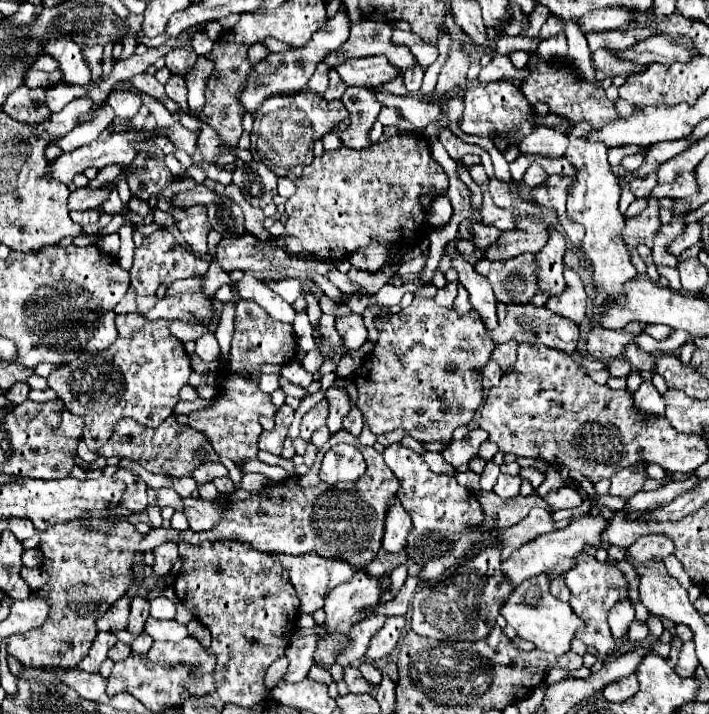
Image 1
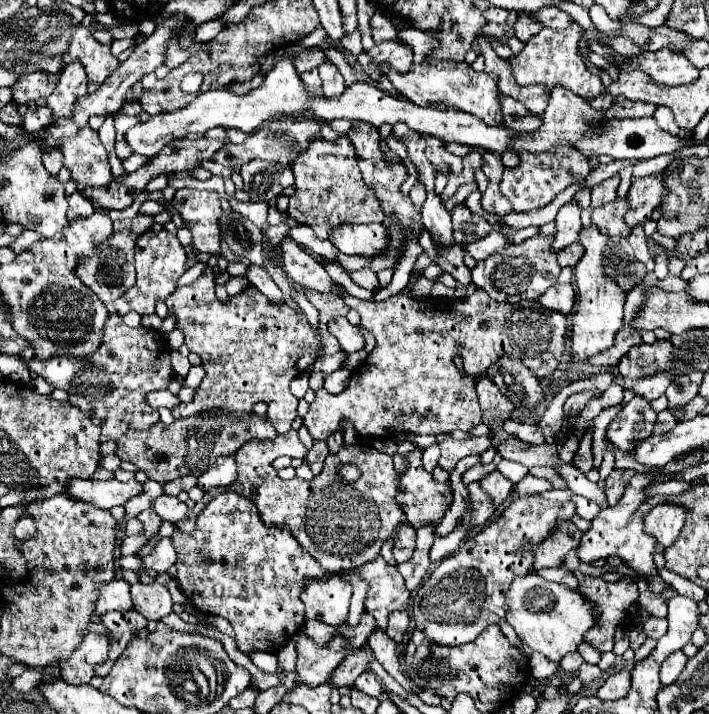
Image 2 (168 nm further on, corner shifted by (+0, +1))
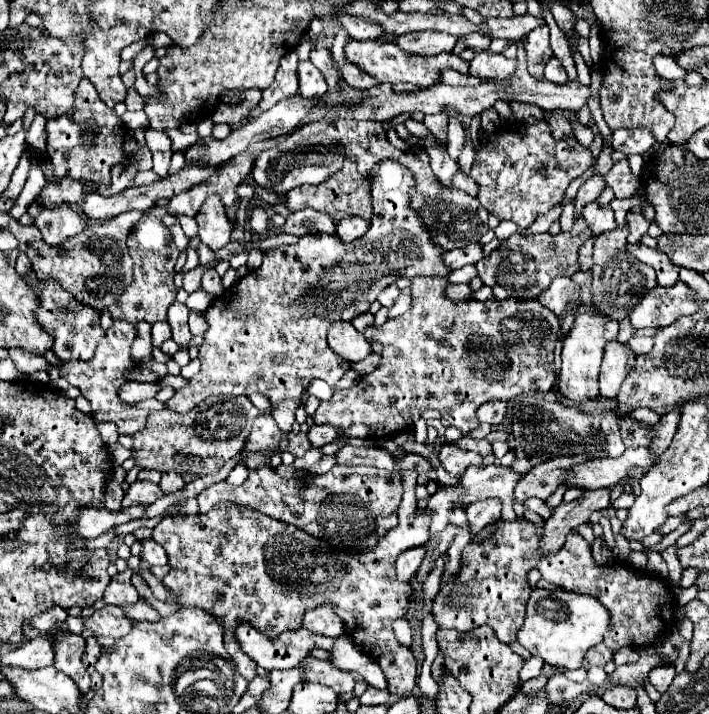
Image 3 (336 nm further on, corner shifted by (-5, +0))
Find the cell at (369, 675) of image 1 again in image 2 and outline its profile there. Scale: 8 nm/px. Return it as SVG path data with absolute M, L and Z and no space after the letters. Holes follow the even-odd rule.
M372 672L360 674L358 680L356 680L356 684L354 684L354 688L360 690L360 692L364 692L364 694L368 694L368 696L374 696L374 698L378 698L382 694L382 684L378 682L378 678Z

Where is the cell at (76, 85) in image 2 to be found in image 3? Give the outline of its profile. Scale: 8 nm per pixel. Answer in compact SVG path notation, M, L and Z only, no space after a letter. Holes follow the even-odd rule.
M83 77L75 91L71 113L51 117L45 125L47 155L53 161L57 179L75 179L89 185L109 185L111 167L124 160L123 138L126 128L113 108L107 107L97 95L95 85Z

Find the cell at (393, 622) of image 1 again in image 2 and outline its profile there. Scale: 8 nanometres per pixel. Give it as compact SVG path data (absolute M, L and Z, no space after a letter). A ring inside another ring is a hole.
M364 646L358 654L352 654L352 656L346 656L338 666L336 666L336 672L332 672L332 676L328 678L328 684L340 688L340 686L352 686L354 680L366 672L366 666L368 662L374 660L374 652Z

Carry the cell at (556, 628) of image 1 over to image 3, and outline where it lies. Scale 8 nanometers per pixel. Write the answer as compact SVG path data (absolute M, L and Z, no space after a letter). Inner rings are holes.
M535 587L529 601L525 623L517 631L517 641L531 651L531 655L541 657L545 663L559 665L565 669L579 669L587 649L603 641L609 625L609 611L591 595L581 595L565 589L539 589Z

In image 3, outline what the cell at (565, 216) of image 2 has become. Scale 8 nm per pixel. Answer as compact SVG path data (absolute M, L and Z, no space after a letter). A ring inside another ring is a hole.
M599 175L587 179L587 181L581 185L581 189L577 191L577 197L575 197L575 215L577 215L577 217L581 215L581 209L583 209L587 203L593 203L593 201L599 197L599 193L601 193L603 187L605 187L605 181L603 181L603 177L599 177Z

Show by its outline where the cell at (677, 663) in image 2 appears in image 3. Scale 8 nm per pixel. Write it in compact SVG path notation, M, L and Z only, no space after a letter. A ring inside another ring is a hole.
M675 665L655 667L655 669L649 673L649 681L653 683L653 687L655 687L659 693L665 693L665 689L667 689L669 683L673 681L673 677L675 677Z

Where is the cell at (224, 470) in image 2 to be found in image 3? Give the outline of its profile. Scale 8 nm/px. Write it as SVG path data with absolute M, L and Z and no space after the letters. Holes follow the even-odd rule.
M237 463L237 465L229 471L225 483L231 485L231 487L237 487L237 485L241 485L245 479L247 479L247 469L245 469L243 463Z

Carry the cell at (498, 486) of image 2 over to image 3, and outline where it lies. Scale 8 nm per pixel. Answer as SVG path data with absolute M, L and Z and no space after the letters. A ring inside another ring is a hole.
M483 499L475 501L465 509L467 519L471 523L471 531L479 533L487 525L495 525L501 517L501 501L499 499Z

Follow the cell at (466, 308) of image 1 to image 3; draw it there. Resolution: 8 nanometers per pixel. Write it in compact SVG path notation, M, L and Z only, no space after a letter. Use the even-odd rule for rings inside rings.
M379 161L371 169L371 197L373 197L373 219L369 233L361 241L341 245L335 235L305 235L295 245L281 245L265 251L263 265L245 275L235 287L223 297L211 301L211 307L203 311L209 323L205 343L199 345L198 359L201 371L189 381L185 389L179 389L173 399L167 401L169 411L189 413L209 395L251 395L261 393L271 401L271 417L279 431L289 433L295 423L295 411L301 405L301 395L307 391L313 379L323 379L331 387L349 371L349 363L331 351L327 343L327 329L335 319L351 321L365 313L371 301L377 299L379 291L395 283L397 277L425 275L425 277L447 277L451 267L445 265L445 249L435 245L425 221L417 209L411 207L409 191L415 187L413 173L399 161Z

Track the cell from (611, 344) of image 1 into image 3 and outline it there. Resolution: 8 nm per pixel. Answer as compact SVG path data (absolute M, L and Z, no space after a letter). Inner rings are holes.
M609 341L609 345L605 345L605 357L599 371L599 389L603 397L617 397L623 379L633 367L633 361L635 353L629 345L619 341Z

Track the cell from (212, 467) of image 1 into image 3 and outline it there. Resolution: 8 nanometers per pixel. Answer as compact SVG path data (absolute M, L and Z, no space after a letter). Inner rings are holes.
M135 481L127 491L125 497L121 501L121 507L129 507L129 505L151 505L153 501L161 499L164 493L159 489L157 483L149 483L149 481Z

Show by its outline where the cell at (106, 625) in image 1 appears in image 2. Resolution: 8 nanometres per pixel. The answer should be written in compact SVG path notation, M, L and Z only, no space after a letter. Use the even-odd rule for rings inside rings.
M122 578L110 580L100 590L100 600L96 600L96 616L102 616L104 612L110 612L110 610L120 610L120 612L132 610L130 584Z

